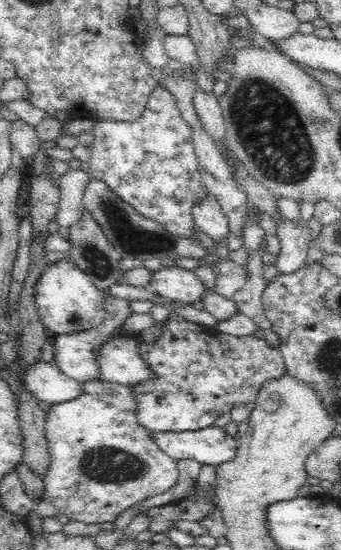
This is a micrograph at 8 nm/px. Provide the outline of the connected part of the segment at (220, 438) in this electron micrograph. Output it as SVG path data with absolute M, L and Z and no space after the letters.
M223 427L199 430L153 432L157 446L173 459L193 459L202 465L216 466L236 457L239 440Z

